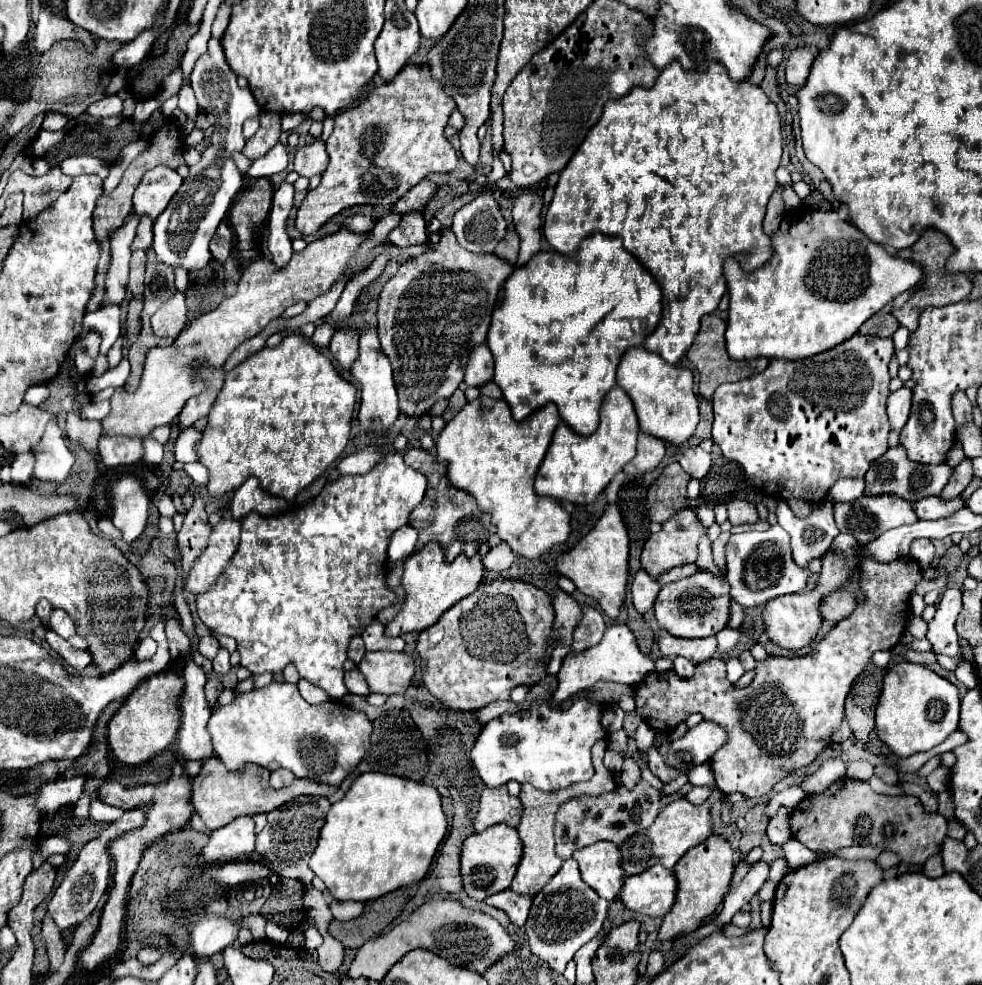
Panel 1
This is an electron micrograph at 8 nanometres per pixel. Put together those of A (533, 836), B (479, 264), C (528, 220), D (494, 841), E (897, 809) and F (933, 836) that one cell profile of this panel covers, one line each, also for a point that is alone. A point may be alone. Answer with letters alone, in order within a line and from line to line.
A
B
C
D
E F

